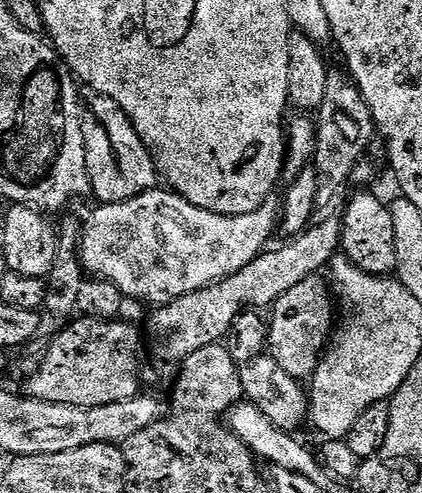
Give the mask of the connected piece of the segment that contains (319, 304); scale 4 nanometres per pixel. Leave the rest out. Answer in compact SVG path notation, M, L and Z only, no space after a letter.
M317 275L302 279L302 283L290 287L290 291L279 297L270 309L272 321L270 319L267 322L267 348L278 367L282 367L286 375L297 379L308 379L313 376L334 332L333 298L330 296L329 282L324 282L322 278L323 276Z

